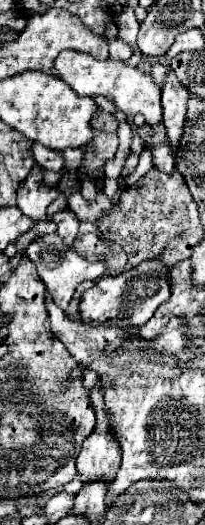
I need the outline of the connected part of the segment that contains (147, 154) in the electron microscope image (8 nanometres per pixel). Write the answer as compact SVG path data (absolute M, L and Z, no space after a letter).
M145 148L139 157L136 170L125 178L120 176L118 188L123 190L135 185L153 167L151 151L149 148Z

